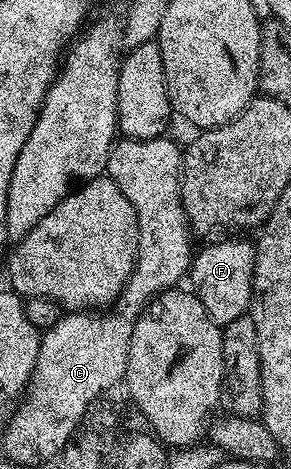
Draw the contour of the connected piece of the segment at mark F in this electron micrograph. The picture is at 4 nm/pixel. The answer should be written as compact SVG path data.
M227 239L224 243L213 243L194 252L189 272L190 286L195 296L205 305L205 313L214 323L237 321L237 317L248 314L251 305L251 286L255 268L255 248L249 242Z

